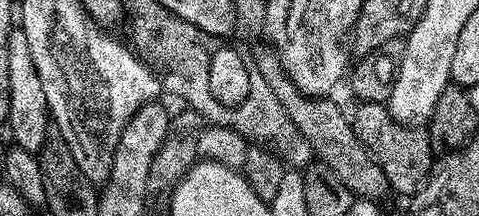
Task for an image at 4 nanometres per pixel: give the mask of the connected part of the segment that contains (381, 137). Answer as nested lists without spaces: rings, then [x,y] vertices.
[[[359,103],[358,109],[352,112],[352,123],[360,142],[374,155],[384,178],[388,178],[391,189],[399,192],[403,198],[409,197],[426,183],[431,168],[434,167],[436,149],[430,142],[430,133],[425,127],[413,124],[402,124],[392,118],[386,104]]]

